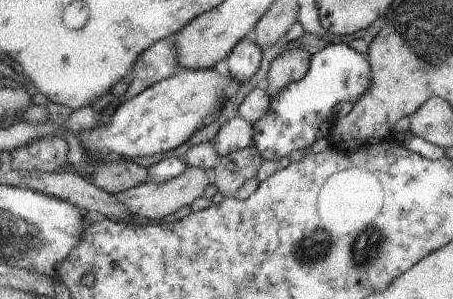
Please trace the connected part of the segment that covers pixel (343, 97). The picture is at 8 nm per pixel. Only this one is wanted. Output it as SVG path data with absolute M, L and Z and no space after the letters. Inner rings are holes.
M330 43L323 50L315 53L310 60L307 74L298 81L289 83L281 92L271 97L269 110L262 119L252 126L255 130L254 147L264 160L283 162L283 158L295 149L310 151L312 144L319 139L327 139L333 126L334 108L339 103L355 104L358 98L372 84L372 72L368 60L361 53L346 43Z

